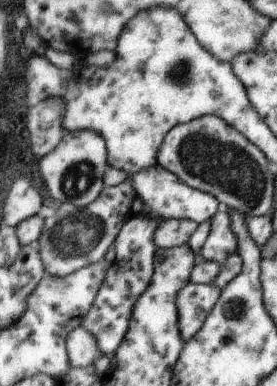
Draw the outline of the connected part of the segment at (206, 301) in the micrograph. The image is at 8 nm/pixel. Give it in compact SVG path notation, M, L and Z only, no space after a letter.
M189 283L179 289L175 295L175 305L179 309L179 333L185 343L201 329L219 295L221 291L215 285Z

